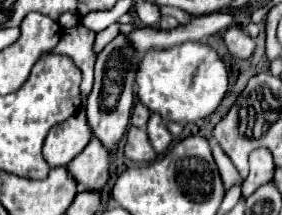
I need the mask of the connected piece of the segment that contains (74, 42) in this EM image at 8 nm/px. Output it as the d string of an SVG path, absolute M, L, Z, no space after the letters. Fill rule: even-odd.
M73 26L63 32L59 44L51 50L51 54L65 54L77 64L77 68L83 74L81 80L81 92L83 92L83 106L87 102L87 96L93 88L93 42L95 42L95 32L85 28L85 26Z

